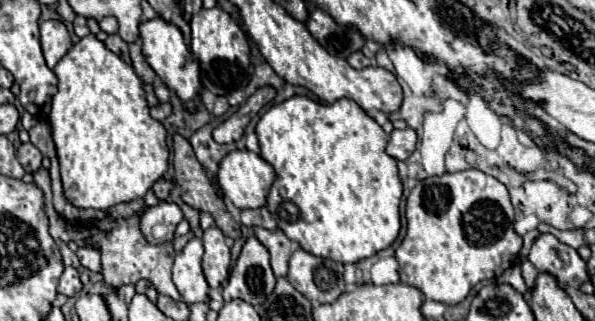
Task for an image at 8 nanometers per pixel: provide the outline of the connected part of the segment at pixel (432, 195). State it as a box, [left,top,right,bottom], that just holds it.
[395,168,523,304]

